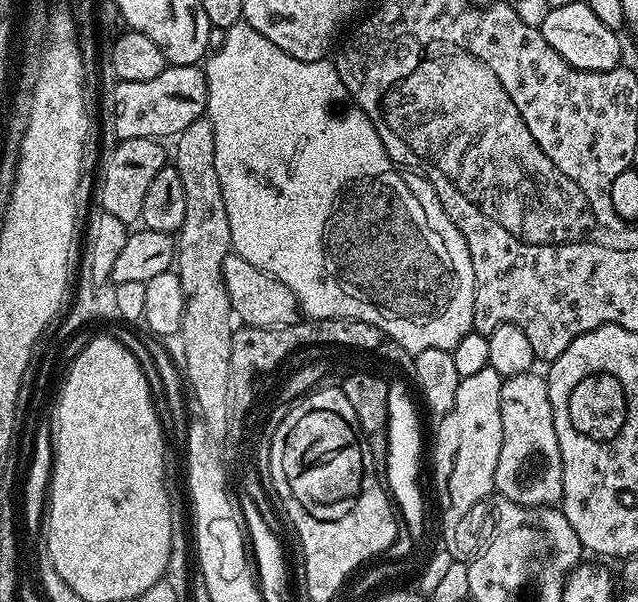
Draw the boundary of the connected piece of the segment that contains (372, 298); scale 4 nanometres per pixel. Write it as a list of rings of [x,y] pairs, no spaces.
[[[246,21],[226,28],[222,35],[223,44],[220,45],[219,51],[212,50],[205,59],[205,118],[213,125],[213,165],[217,165],[217,181],[221,181],[221,193],[225,197],[225,213],[229,213],[234,254],[245,257],[249,265],[257,265],[257,269],[289,285],[289,289],[297,297],[300,312],[307,319],[353,318],[369,322],[383,331],[386,338],[397,341],[410,353],[421,349],[437,349],[437,343],[449,337],[457,337],[457,341],[461,341],[461,337],[465,337],[466,333],[461,331],[461,283],[457,283],[457,273],[465,269],[465,259],[471,258],[465,237],[445,213],[433,185],[422,175],[404,169],[392,161],[367,114],[351,100],[351,94],[345,89],[334,62],[323,67],[327,59],[295,59],[285,53],[285,49],[277,49],[277,45],[269,41],[269,37],[261,37],[261,33],[257,33],[257,29],[253,29],[253,25]]]

